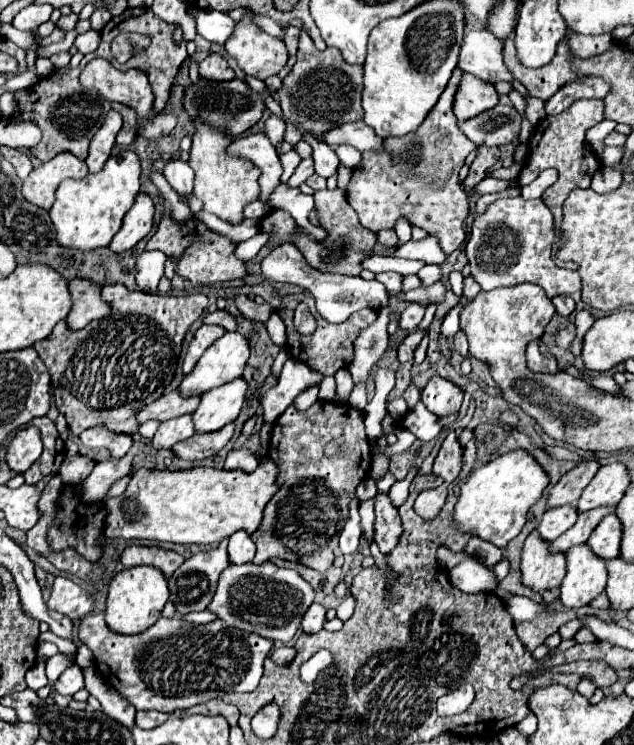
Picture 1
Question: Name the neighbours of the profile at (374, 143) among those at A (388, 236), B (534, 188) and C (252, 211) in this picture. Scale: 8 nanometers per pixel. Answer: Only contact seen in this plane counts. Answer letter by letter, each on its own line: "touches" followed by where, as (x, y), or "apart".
A: apart
B: apart
C: apart

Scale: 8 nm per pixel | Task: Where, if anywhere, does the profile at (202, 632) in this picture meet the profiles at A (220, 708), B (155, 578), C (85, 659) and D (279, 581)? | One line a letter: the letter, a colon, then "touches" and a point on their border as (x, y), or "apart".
A: touches (206, 701)
B: touches (124, 633)
C: touches (91, 651)
D: touches (245, 630)

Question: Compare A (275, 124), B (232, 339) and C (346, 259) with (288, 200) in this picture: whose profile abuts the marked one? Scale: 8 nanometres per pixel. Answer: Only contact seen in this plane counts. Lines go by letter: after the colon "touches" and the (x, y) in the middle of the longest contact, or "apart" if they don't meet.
A: apart
B: apart
C: touches (287, 214)

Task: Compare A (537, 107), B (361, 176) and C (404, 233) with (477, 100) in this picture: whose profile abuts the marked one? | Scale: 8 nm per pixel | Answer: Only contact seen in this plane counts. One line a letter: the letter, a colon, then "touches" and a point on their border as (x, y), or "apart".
A: apart
B: touches (455, 98)
C: apart

